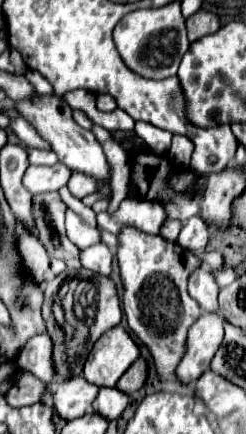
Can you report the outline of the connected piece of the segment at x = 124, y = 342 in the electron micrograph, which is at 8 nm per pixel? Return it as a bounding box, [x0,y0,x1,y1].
[85,325,139,387]

